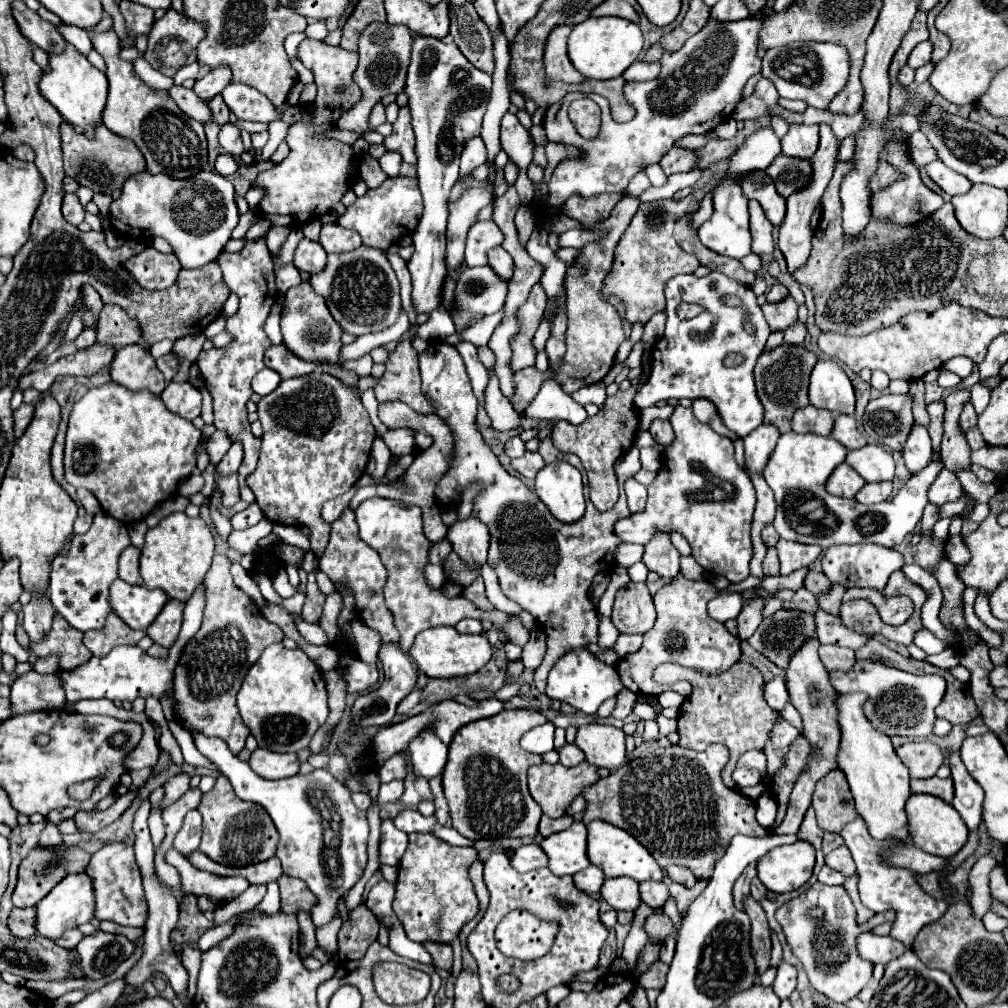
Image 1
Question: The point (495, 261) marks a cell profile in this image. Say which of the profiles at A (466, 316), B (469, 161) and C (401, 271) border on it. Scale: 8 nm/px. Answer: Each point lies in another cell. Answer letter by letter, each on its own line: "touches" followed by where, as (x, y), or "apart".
A: touches (496, 273)
B: apart
C: apart

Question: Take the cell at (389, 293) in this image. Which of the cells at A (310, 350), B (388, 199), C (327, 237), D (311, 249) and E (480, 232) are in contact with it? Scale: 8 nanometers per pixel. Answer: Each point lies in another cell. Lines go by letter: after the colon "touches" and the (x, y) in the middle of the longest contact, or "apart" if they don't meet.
A: touches (326, 306)
B: touches (373, 247)
C: touches (344, 251)
D: touches (324, 267)
E: apart

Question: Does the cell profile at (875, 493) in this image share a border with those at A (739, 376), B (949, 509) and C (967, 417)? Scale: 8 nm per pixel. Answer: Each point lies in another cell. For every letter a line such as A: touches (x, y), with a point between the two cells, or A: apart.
A: apart
B: apart
C: apart

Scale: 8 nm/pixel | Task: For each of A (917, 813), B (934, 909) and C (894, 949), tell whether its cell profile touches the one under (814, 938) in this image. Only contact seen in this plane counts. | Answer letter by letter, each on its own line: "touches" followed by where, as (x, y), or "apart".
A: apart
B: touches (889, 910)
C: touches (857, 950)

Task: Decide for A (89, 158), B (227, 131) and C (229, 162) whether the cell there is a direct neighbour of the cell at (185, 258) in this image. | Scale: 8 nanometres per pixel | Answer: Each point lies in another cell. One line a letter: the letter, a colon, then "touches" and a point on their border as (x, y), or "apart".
A: touches (131, 176)
B: apart
C: touches (220, 174)

